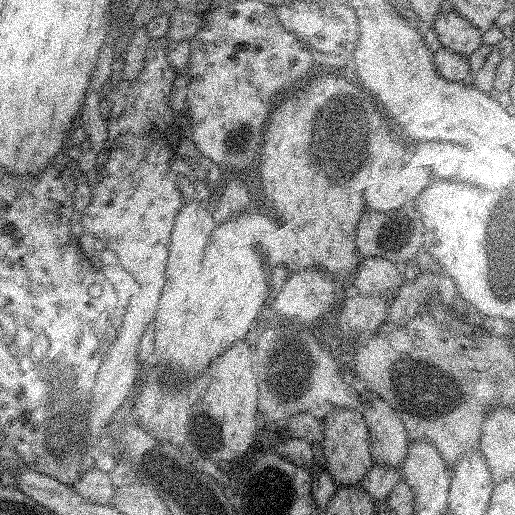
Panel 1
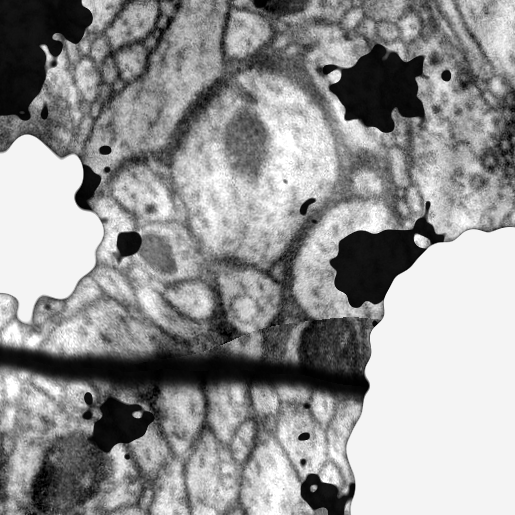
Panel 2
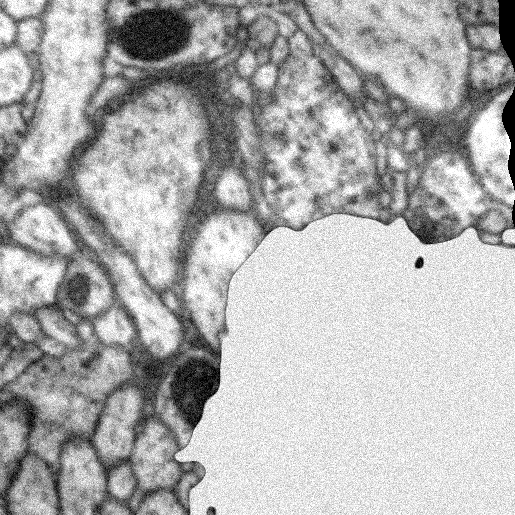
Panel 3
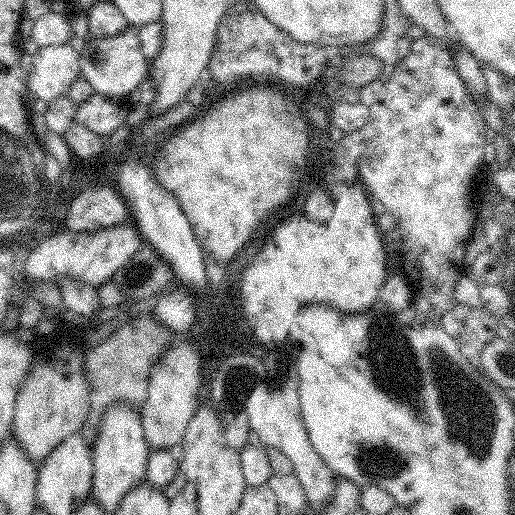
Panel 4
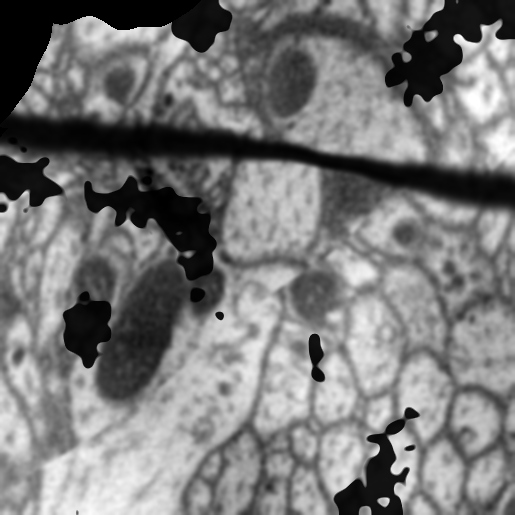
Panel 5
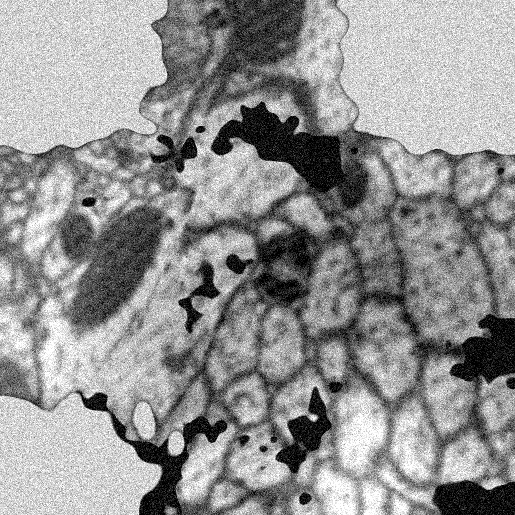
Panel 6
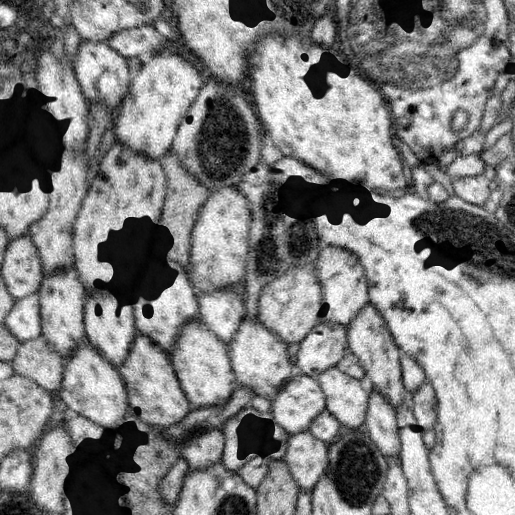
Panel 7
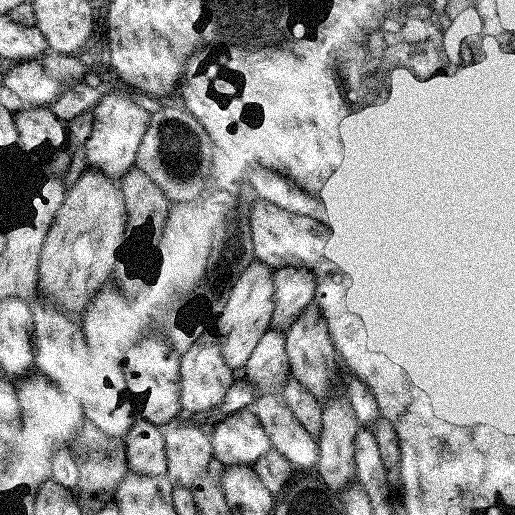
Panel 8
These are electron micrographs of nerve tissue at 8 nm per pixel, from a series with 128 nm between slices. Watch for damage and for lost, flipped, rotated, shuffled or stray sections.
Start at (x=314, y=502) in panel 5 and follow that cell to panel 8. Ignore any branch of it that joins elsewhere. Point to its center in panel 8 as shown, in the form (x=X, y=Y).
(x=239, y=440)

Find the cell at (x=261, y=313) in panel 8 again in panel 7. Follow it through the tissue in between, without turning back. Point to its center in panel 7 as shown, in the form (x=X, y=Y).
(x=291, y=308)

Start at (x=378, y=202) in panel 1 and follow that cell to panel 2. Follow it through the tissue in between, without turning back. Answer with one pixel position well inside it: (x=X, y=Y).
(x=136, y=187)

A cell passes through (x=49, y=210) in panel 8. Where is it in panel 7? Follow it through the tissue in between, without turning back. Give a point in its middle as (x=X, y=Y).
(x=69, y=186)

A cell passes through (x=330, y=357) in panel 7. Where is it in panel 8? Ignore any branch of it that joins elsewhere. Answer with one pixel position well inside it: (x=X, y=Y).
(x=268, y=364)

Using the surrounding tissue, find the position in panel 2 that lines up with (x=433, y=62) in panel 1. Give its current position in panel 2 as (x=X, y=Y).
(x=153, y=73)

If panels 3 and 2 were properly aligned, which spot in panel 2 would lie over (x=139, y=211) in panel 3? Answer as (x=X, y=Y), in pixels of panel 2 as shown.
(x=249, y=168)

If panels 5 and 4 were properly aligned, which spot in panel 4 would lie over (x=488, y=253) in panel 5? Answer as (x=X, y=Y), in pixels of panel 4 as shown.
(x=68, y=286)

